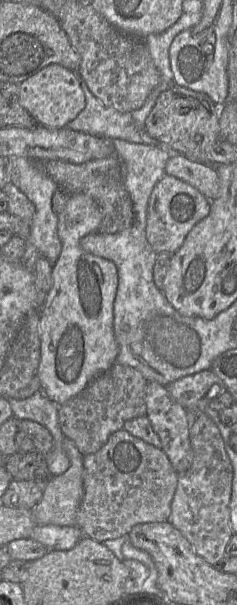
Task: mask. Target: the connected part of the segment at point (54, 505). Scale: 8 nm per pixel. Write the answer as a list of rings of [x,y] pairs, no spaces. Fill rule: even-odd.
[[[64,436],[63,450],[70,467],[59,476],[45,482],[40,502],[31,510],[36,526],[76,526],[78,507],[84,494],[83,459],[75,443]]]

